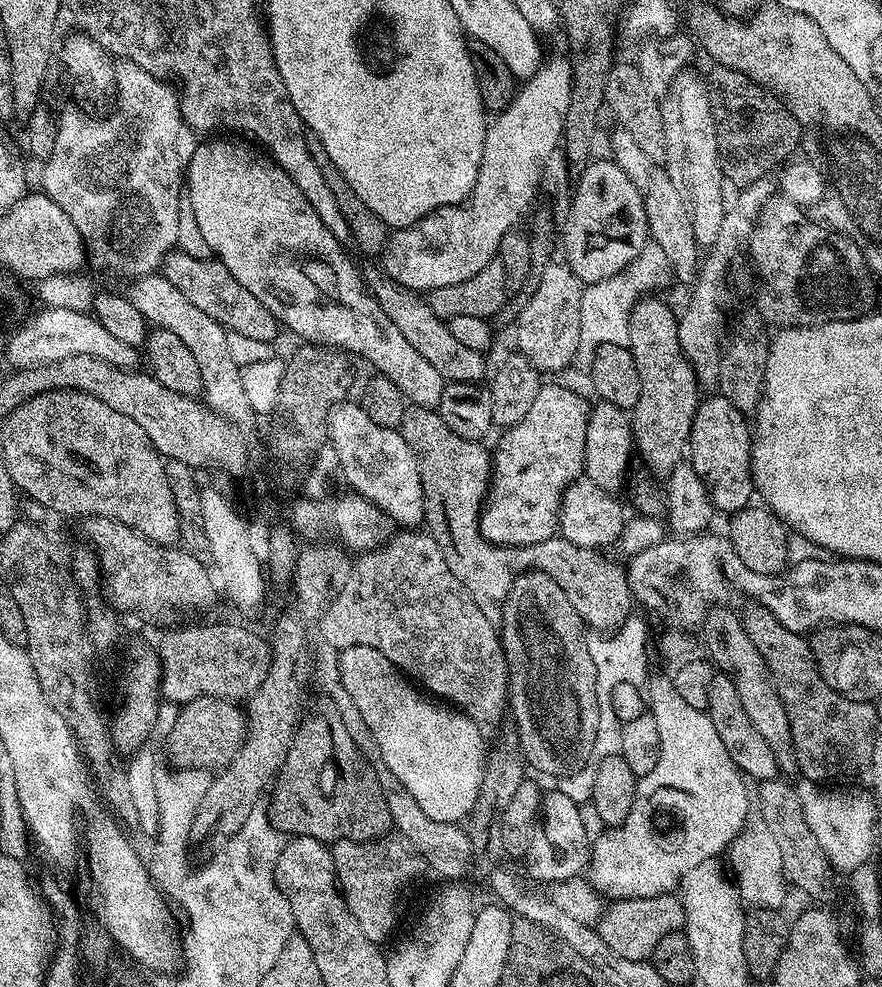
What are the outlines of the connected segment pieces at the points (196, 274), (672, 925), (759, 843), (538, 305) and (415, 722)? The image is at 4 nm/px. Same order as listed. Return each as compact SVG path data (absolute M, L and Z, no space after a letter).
M173 250L164 257L162 274L171 284L178 286L178 290L182 290L182 294L202 310L202 314L210 314L210 318L229 333L237 332L254 343L273 343L278 329L276 316L270 314L270 310L266 310L266 306L262 306L262 302L258 302L258 298L254 298L254 294L250 294L250 290L246 290L246 286L242 286L242 282L238 282L238 278L234 278L234 274L230 274L219 260L190 258L190 254Z
M676 894L613 900L605 907L598 925L602 942L606 942L606 946L618 954L618 958L631 960L648 960L666 934L674 934L683 928L684 907Z
M749 811L738 838L728 849L726 856L727 859L732 859L730 872L745 905L752 908L783 909L784 899L787 898L788 892L790 893L790 885L782 870L782 849L778 847L774 834L770 834L770 829L759 811Z
M564 262L559 264L548 264L544 269L539 269L538 279L535 281L536 289L524 301L515 317L516 323L516 344L519 355L535 366L541 374L548 372L560 372L580 352L580 294L582 283L575 276Z
M350 646L343 649L339 656L339 687L344 688L354 701L354 706L358 706L358 714L362 714L362 722L370 726L370 734L374 734L374 742L378 742L378 750L382 750L386 766L394 770L394 778L398 778L398 782L402 782L402 786L406 786L406 790L414 794L414 802L422 806L422 814L426 814L426 818L451 824L463 821L463 816L465 819L476 804L480 783L484 777L485 733L481 732L480 727L464 715L463 711L445 706L429 698L419 687L413 686L409 677L393 666L386 654L374 650L374 646Z

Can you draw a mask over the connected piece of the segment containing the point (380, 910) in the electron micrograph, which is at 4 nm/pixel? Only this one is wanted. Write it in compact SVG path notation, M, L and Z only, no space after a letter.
M399 834L381 836L378 840L367 842L337 839L331 845L331 849L336 867L336 883L349 914L358 922L358 926L362 926L362 934L366 934L366 938L370 938L372 944L383 945L383 940L396 928L396 919L400 916L400 895L407 884L412 884L419 878L420 871L425 871L424 860L416 847Z

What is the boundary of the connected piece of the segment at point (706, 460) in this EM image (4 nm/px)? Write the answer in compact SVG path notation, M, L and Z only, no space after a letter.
M713 394L699 401L692 419L692 429L686 449L687 459L693 470L708 487L710 502L717 513L731 514L749 507L754 500L752 482L753 429L746 421L745 413L739 412L725 396Z

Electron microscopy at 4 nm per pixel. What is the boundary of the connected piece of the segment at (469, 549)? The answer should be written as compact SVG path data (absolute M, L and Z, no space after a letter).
M409 407L404 413L404 421L400 423L398 431L404 435L410 450L414 450L416 455L424 490L424 524L427 531L438 542L446 558L446 566L450 566L454 578L458 578L458 582L462 582L470 598L478 602L478 610L486 614L491 624L499 625L504 600L508 597L500 580L508 580L508 572L492 572L492 568L496 568L496 560L484 560L484 556L492 556L492 545L480 533L479 525L480 513L492 478L492 452L484 449L485 445L479 440L467 440L454 434L454 430L450 430L446 422L439 420L437 413L431 408Z

